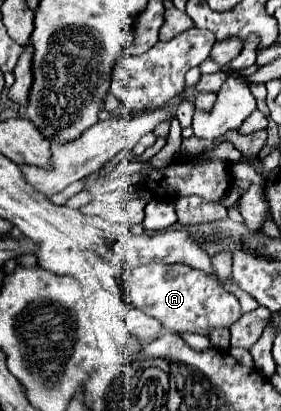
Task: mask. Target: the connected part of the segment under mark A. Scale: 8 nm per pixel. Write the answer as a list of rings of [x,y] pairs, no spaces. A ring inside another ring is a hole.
[[[150,263],[142,267],[134,267],[122,273],[122,293],[124,299],[130,301],[136,309],[154,317],[162,323],[162,327],[180,333],[200,333],[208,335],[208,331],[218,327],[230,327],[240,319],[238,301],[228,291],[222,291],[214,279],[206,279],[202,271],[194,271],[184,265],[164,265]]]

